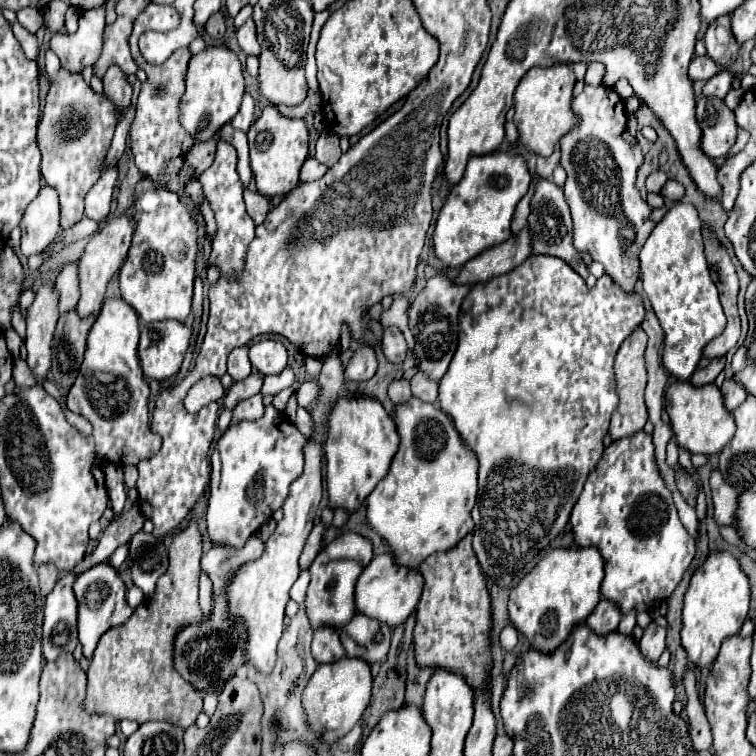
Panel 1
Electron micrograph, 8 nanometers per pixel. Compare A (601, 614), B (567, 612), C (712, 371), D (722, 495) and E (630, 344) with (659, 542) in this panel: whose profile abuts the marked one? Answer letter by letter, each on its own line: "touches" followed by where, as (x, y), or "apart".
A: touches (613, 602)
B: touches (602, 560)
C: apart
D: apart
E: touches (627, 436)

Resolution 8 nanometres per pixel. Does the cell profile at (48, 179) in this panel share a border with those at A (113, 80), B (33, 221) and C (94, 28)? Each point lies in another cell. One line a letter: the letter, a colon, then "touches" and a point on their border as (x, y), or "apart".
A: touches (110, 100)
B: touches (58, 203)
C: touches (70, 71)

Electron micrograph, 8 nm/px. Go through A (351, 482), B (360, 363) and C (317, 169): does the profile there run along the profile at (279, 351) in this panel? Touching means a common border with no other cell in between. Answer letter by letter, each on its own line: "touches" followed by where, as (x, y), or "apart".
A: apart
B: apart
C: apart

